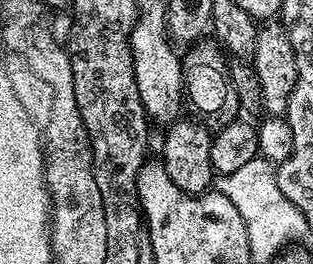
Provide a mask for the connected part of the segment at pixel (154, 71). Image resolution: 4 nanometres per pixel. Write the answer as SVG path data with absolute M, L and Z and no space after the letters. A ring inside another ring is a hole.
M138 16L133 32L129 34L129 42L133 52L135 83L139 87L139 99L145 108L146 118L158 125L168 126L182 116L185 74L182 58L179 53L177 57L176 51L173 50L175 45L167 32L164 16Z

